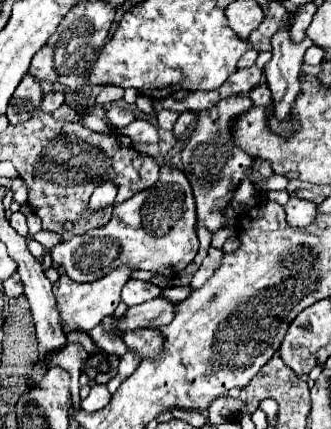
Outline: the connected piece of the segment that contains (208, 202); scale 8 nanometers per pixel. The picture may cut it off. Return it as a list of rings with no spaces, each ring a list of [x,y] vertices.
[[[231,95],[227,99],[221,99],[213,109],[201,111],[197,115],[197,125],[181,153],[183,173],[193,187],[193,195],[197,203],[197,219],[201,225],[205,225],[213,233],[225,227],[225,217],[221,215],[221,211],[215,211],[215,209],[229,203],[229,201],[217,201],[217,199],[221,197],[233,199],[237,185],[245,179],[245,169],[253,163],[253,159],[245,151],[233,145],[233,139],[229,133],[229,125],[233,117],[239,117],[241,113],[249,111],[251,105],[253,101],[247,95]]]

